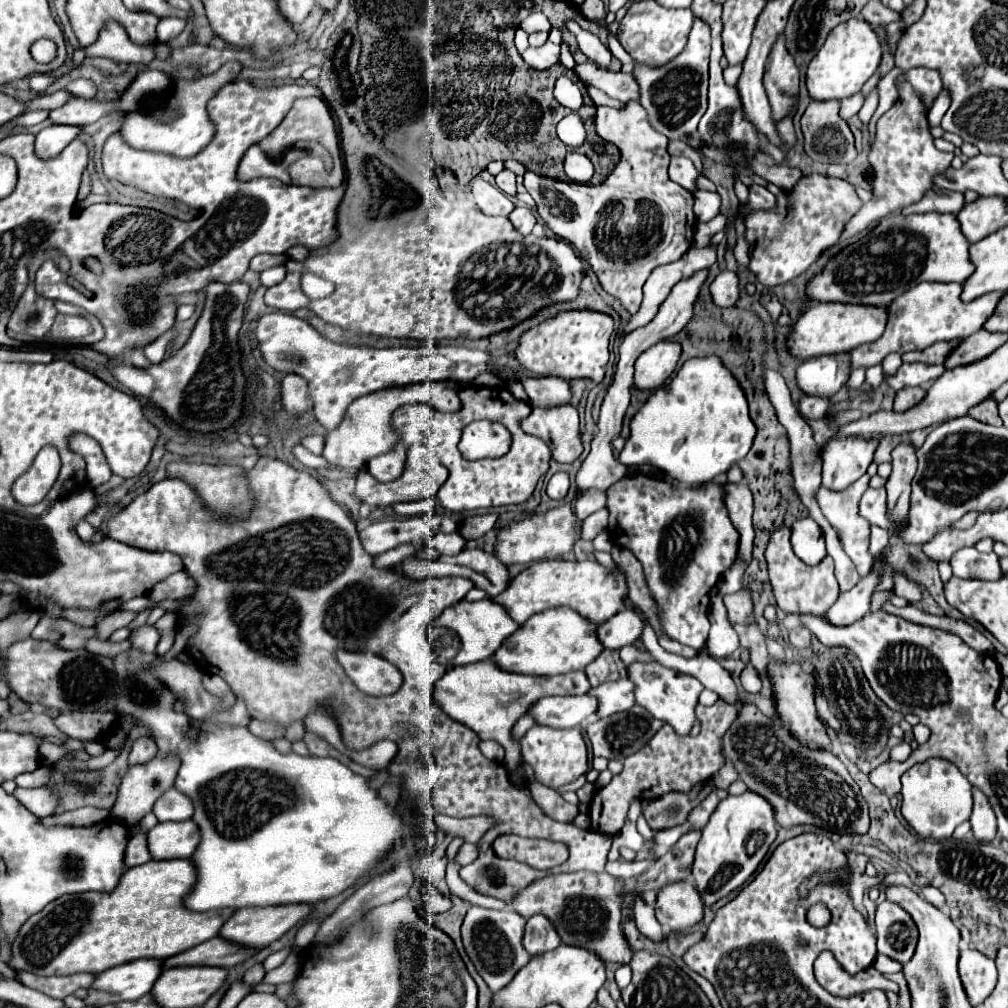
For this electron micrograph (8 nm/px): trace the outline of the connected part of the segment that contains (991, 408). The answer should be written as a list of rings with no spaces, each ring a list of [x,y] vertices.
[[[985,399],[981,401],[979,405],[975,405],[973,409],[969,409],[969,415],[977,421],[983,421],[983,423],[989,423],[989,425],[1003,425],[1001,423],[1001,417],[997,413],[997,403],[993,399]]]

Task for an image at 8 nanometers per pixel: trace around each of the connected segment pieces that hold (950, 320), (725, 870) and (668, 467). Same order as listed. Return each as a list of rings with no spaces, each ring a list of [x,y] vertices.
[[[927,281],[899,295],[895,301],[887,305],[889,317],[887,317],[885,333],[877,341],[859,345],[857,349],[849,351],[851,371],[881,365],[883,359],[893,351],[901,354],[903,361],[903,353],[923,351],[937,341],[951,341],[955,337],[965,339],[977,333],[985,325],[987,317],[991,317],[995,305],[1003,297],[1001,293],[987,293],[971,303],[963,303],[959,295],[961,295],[961,283],[927,283]]]
[[[747,789],[741,795],[729,795],[711,813],[707,825],[701,829],[701,839],[695,851],[693,877],[705,905],[727,897],[741,887],[767,855],[777,835],[777,821],[773,805],[759,793]]]
[[[717,357],[685,361],[685,367],[681,367],[681,371],[667,385],[667,389],[663,387],[661,391],[663,395],[655,395],[653,391],[645,401],[645,405],[631,419],[629,425],[631,433],[625,441],[623,451],[619,453],[619,461],[623,465],[647,463],[679,483],[697,485],[697,483],[713,481],[717,475],[727,473],[731,465],[735,465],[749,453],[755,437],[755,425],[749,417],[747,399],[743,397],[739,385],[735,385],[735,377],[731,377],[731,373],[723,369],[723,363]]]

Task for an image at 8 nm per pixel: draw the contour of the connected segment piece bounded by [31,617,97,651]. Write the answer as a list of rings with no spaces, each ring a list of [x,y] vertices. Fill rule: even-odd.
[[[43,617],[31,633],[33,639],[49,641],[61,649],[67,649],[67,651],[83,647],[83,643],[91,635],[97,635],[95,629],[79,629],[67,619],[51,619],[51,617]]]

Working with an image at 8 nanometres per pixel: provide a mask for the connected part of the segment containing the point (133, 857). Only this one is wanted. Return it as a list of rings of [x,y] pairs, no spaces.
[[[139,833],[129,839],[125,849],[125,867],[135,867],[147,863],[151,857],[147,857],[147,837],[145,833]]]

